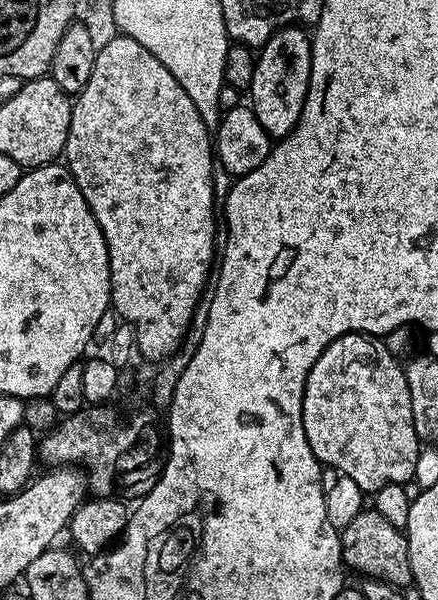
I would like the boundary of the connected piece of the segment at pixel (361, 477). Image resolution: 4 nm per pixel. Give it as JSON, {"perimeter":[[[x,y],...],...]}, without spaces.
{"perimeter":[[[366,333],[341,335],[313,363],[303,392],[305,439],[320,465],[335,469],[357,483],[364,494],[374,495],[390,485],[406,486],[412,480],[421,450],[414,427],[412,404],[404,366],[390,354],[382,340]]]}

